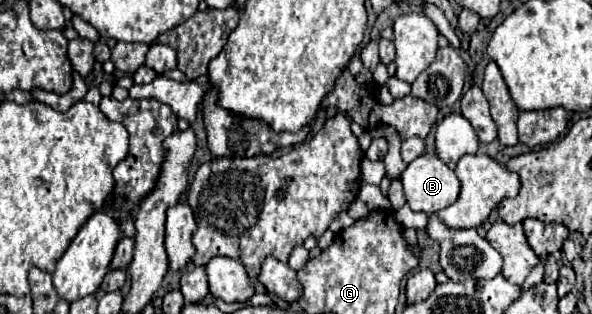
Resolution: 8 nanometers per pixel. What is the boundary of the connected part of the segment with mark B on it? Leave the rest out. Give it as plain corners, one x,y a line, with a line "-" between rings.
434,152
422,154
402,174
404,196
416,212
440,212
460,196
460,180

